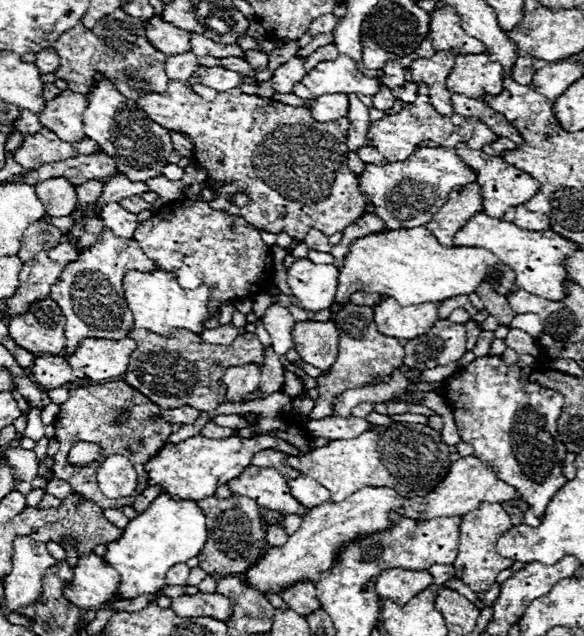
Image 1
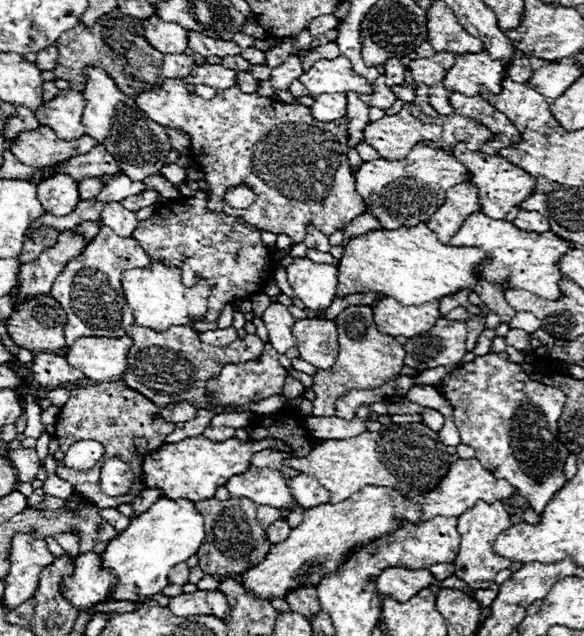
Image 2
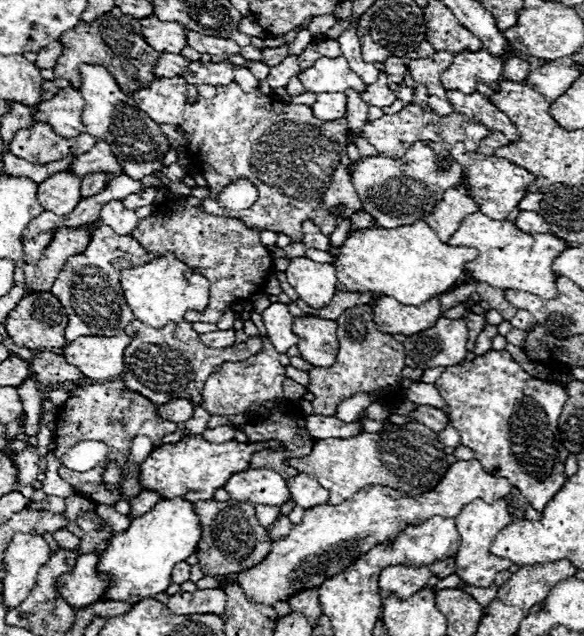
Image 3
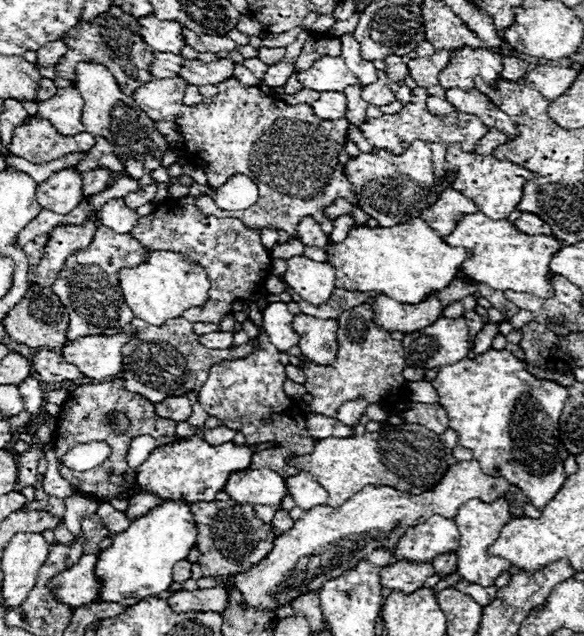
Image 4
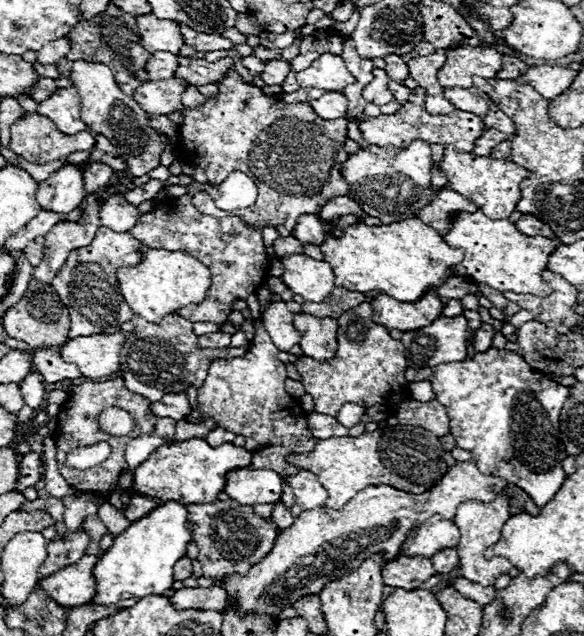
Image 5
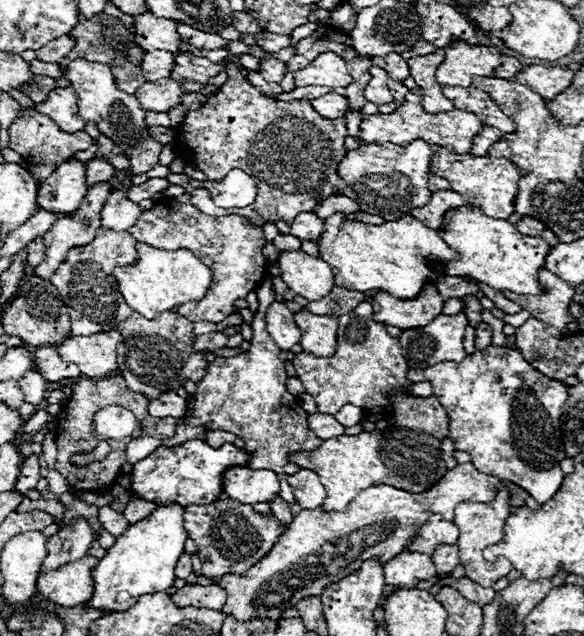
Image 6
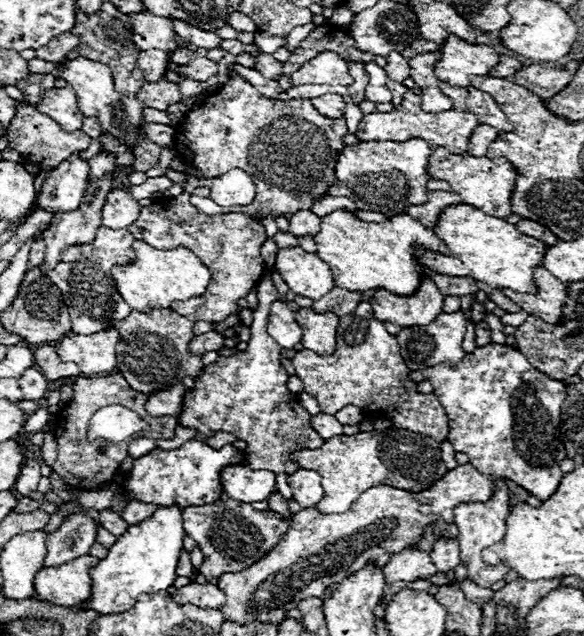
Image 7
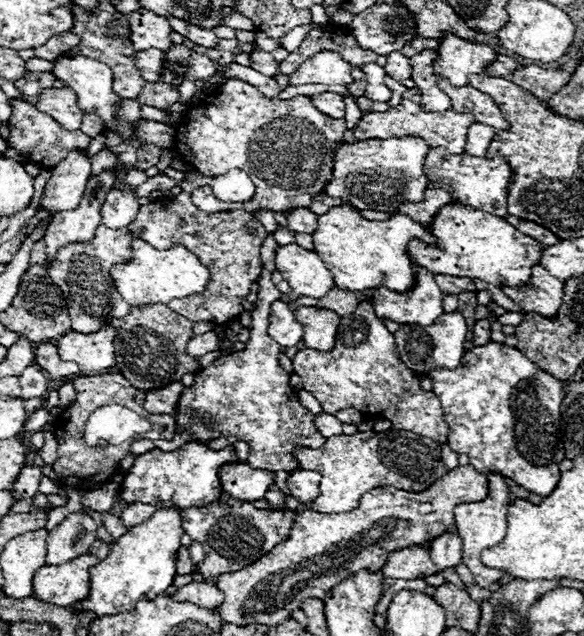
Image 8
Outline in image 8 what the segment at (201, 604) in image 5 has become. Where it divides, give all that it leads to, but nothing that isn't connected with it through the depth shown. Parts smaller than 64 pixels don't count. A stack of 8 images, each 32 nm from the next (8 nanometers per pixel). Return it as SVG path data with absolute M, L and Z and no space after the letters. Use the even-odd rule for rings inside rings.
M190 582L176 590L174 594L176 602L192 602L202 608L216 608L224 602L224 594L208 582Z

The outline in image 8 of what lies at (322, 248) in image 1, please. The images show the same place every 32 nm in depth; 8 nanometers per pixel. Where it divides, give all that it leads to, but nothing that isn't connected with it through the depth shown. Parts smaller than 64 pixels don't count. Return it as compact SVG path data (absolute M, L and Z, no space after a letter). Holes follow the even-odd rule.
M298 208L294 212L286 214L288 218L288 228L290 232L300 232L300 234L312 234L318 228L318 216L310 212L308 208Z

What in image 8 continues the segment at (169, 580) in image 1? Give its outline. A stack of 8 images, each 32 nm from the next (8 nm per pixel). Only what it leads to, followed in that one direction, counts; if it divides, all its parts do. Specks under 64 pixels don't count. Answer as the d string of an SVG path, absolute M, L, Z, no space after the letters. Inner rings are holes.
M182 546L176 556L176 574L192 574L192 572L194 572L194 566L190 560L190 552Z

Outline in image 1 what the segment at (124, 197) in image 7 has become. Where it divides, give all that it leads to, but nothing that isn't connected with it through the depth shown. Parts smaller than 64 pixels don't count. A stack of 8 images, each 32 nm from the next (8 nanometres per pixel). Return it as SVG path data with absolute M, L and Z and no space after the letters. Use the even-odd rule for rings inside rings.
M118 202L106 204L100 212L104 224L120 238L132 238L134 230L138 228L138 218L130 212L126 212Z

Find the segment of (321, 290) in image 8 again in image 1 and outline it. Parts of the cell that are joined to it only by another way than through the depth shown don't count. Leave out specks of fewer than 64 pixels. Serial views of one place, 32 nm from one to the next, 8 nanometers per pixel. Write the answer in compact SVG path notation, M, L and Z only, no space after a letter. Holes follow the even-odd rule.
M298 258L288 268L288 286L306 312L320 312L334 302L338 270L332 264L314 264Z

